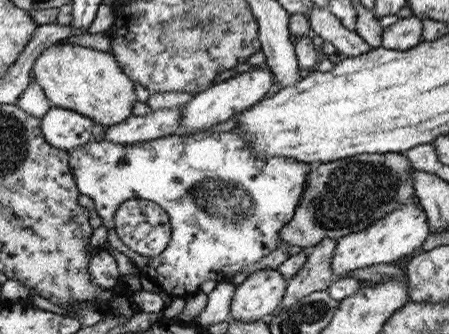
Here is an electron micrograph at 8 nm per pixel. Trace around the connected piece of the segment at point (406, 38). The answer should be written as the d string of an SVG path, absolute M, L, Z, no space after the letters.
M415 16L399 18L381 33L381 47L407 51L423 41L423 23Z

